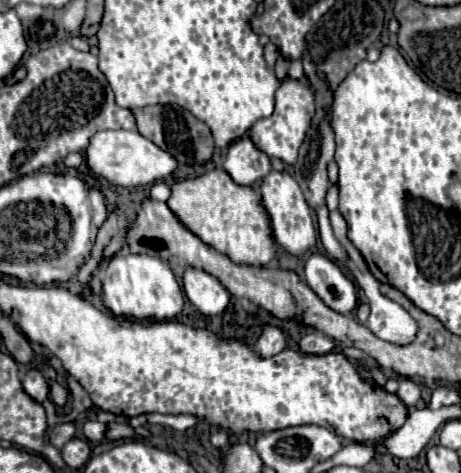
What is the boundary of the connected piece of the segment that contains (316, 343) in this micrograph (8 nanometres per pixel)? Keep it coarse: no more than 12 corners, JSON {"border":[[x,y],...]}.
{"border":[[323,333],[305,335],[299,351],[305,355],[325,355],[333,341]]}

